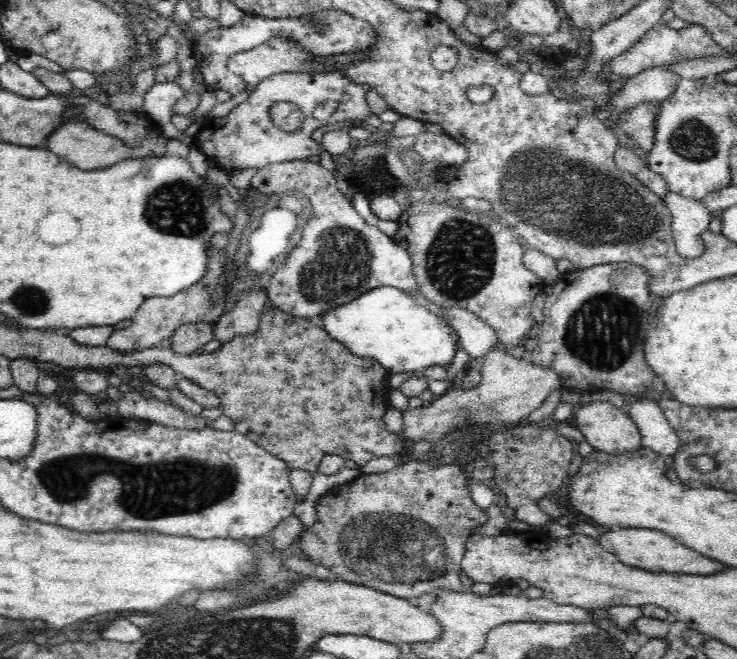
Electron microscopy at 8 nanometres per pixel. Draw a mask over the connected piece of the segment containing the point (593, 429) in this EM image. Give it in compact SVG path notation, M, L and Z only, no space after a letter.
M592 402L579 407L575 415L575 428L580 430L585 441L596 451L611 455L621 455L638 450L641 447L642 433L628 417L626 410L617 409L610 402Z

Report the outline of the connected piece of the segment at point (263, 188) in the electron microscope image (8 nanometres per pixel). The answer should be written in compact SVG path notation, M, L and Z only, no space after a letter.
M300 159L271 164L264 168L255 170L255 174L251 178L249 178L249 183L250 186L256 188L260 198L269 198L270 196L274 196L274 194L279 195L281 192L288 193L294 192L294 190L296 190L296 192L300 194L302 193L308 197L312 207L310 217L303 226L303 235L300 242L292 249L292 252L290 252L289 255L286 255L286 261L283 262L284 265L282 265L282 268L274 270L274 272L272 273L272 280L270 280L270 286L268 286L266 290L267 296L273 302L274 306L279 307L279 309L283 310L283 312L292 314L293 316L310 318L314 320L321 315L324 315L327 312L326 310L332 310L332 308L336 308L336 306L340 306L340 304L346 304L346 302L348 301L355 300L358 296L361 296L362 293L369 292L370 289L390 286L405 291L416 290L419 288L412 273L412 260L410 259L408 252L406 252L406 249L396 243L393 238L380 231L380 229L378 229L376 225L370 225L366 223L366 220L362 218L362 216L356 211L356 209L354 209L352 200L350 200L346 194L340 191L335 174L332 171L322 167L319 162L310 162L306 159Z

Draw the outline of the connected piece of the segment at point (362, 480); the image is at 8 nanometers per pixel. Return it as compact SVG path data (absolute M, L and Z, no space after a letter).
M429 458L424 459L408 459L405 462L399 462L398 466L390 469L387 472L377 473L362 473L360 476L356 476L354 480L347 482L344 487L340 484L336 489L329 493L326 493L316 505L317 508L317 521L311 526L306 528L300 538L300 543L296 548L299 548L301 555L310 558L317 564L324 564L328 566L331 572L335 574L335 579L346 581L349 583L364 585L370 588L375 588L377 591L397 596L401 599L412 599L424 596L430 592L441 590L452 590L456 592L466 591L464 585L462 585L462 576L460 575L461 561L465 554L465 545L467 538L470 537L475 531L480 530L482 525L485 525L488 520L488 513L486 509L481 509L476 505L476 502L472 499L472 493L470 490L471 483L471 468L457 464L444 464L439 465L436 461Z

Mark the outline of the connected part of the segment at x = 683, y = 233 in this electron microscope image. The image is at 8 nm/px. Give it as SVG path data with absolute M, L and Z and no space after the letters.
M666 193L662 200L672 215L670 230L677 252L684 258L697 258L705 252L700 234L708 228L708 222L715 216L702 201L689 199L680 194Z

